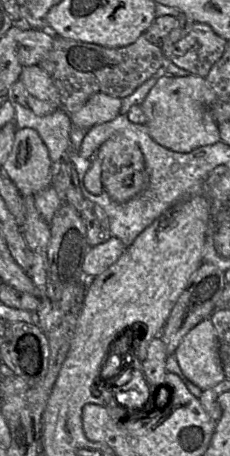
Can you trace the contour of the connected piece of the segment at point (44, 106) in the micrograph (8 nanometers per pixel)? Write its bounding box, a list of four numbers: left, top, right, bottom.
[18,66,62,116]

